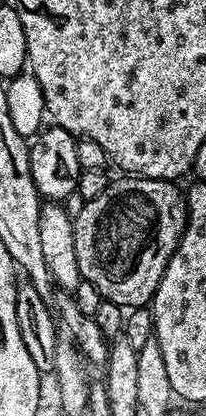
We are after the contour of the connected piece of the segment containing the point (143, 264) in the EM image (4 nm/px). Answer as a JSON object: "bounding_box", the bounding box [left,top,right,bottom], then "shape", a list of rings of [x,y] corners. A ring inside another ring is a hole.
{"bounding_box":[73,176,186,308],"shape":[[[118,176],[104,188],[104,192],[100,192],[100,196],[95,198],[87,198],[81,203],[78,214],[73,215],[74,235],[76,236],[76,264],[80,264],[80,272],[82,273],[82,281],[92,284],[92,288],[96,288],[98,295],[107,302],[116,304],[123,308],[146,308],[153,303],[154,293],[160,284],[160,280],[164,276],[164,272],[168,268],[168,260],[172,260],[172,256],[176,252],[176,248],[182,239],[182,233],[186,227],[186,195],[183,187],[178,187],[177,181],[168,178],[140,178],[137,176]]]}

